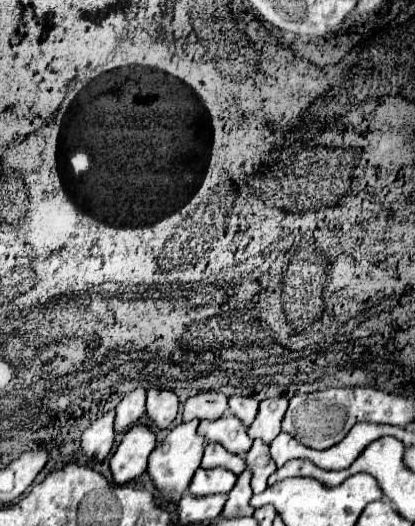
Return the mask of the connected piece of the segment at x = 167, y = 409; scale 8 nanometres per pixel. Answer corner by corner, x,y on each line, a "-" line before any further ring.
148,389
146,417
154,427
166,429
178,413
178,397
168,389

